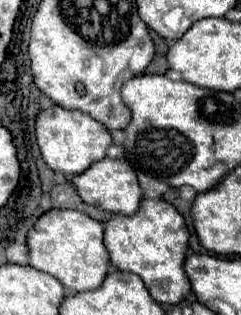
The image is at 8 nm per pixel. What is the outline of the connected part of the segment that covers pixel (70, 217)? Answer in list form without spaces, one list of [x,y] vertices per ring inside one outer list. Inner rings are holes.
[[[56,208],[42,214],[36,226],[28,232],[26,242],[30,250],[30,266],[58,278],[66,290],[96,290],[110,270],[110,254],[104,246],[104,226],[84,212]]]

